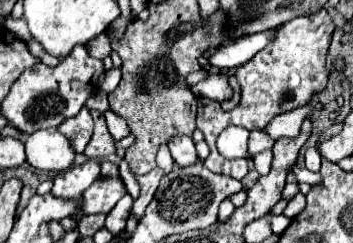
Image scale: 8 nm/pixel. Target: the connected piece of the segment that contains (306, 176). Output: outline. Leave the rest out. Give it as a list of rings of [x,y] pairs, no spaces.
[[[293,165],[293,175],[297,177],[297,181],[301,183],[307,183],[307,185],[313,185],[315,181],[319,183],[319,173],[311,173],[311,171],[305,171],[305,169],[299,169],[297,165]]]

